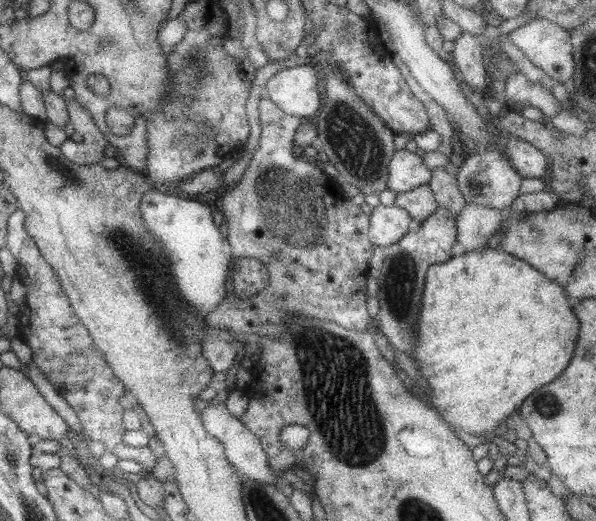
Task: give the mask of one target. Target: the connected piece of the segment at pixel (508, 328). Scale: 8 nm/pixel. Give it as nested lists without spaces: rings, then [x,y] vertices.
[[[482,248],[452,255],[449,260],[442,263],[430,264],[424,276],[424,285],[420,300],[417,324],[413,326],[414,338],[417,346],[412,348],[412,354],[421,378],[427,383],[427,400],[430,407],[447,423],[454,432],[465,432],[471,436],[481,436],[484,432],[493,433],[498,426],[506,422],[506,418],[523,404],[523,401],[539,386],[557,378],[563,368],[569,364],[575,348],[575,338],[579,332],[579,321],[572,311],[571,304],[564,287],[555,284],[534,268],[531,268],[523,259],[517,258],[503,250]]]

